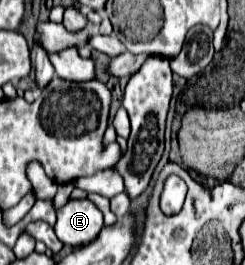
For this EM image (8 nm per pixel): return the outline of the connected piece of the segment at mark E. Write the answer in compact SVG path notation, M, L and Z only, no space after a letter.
M74 199L58 209L54 231L64 245L84 247L84 243L92 243L92 239L100 235L102 227L102 211L90 199Z

